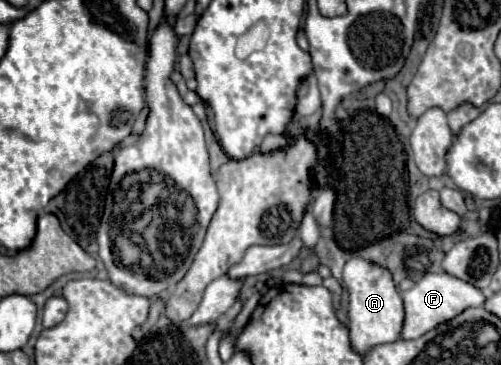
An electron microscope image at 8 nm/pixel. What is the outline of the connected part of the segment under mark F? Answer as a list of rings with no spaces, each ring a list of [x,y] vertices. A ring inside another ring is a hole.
[[[447,272],[425,274],[413,288],[401,292],[401,296],[405,302],[405,320],[403,320],[403,330],[401,330],[403,340],[419,338],[419,336],[427,334],[429,330],[433,330],[435,326],[455,318],[465,308],[483,306],[483,302],[485,302],[485,296],[479,288],[475,288],[469,282],[463,282],[463,280],[459,280]]]

